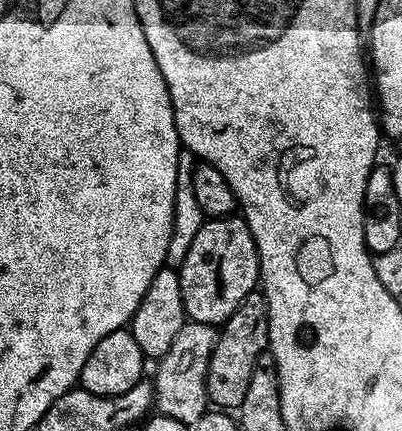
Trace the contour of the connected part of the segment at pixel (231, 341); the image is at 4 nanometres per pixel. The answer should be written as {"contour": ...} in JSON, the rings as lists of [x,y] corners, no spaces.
{"contour":[[[261,293],[249,294],[232,312],[229,320],[222,323],[214,339],[214,347],[208,360],[208,376],[206,377],[206,397],[215,407],[226,412],[237,411],[238,405],[244,400],[248,392],[248,380],[252,380],[252,372],[258,363],[258,357],[267,353],[268,340],[268,312],[266,299]]]}

